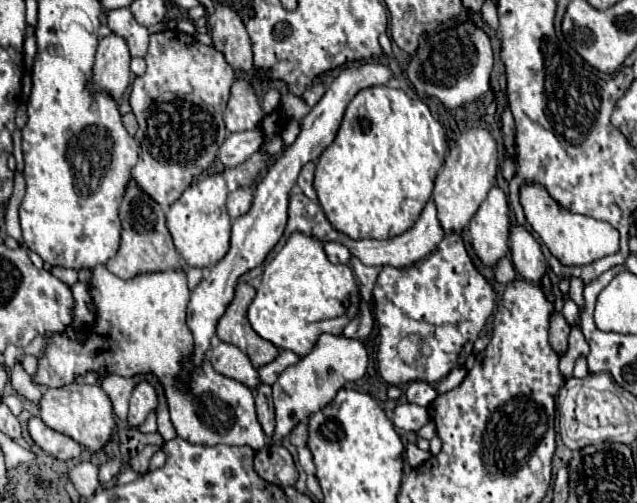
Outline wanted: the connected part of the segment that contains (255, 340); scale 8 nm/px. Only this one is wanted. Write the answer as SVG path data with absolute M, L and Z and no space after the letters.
M238 283L236 287L236 295L234 295L234 301L228 305L226 313L220 317L218 321L218 331L216 335L220 337L220 341L224 343L232 343L236 345L238 349L242 349L252 365L256 369L260 369L262 365L270 363L276 359L278 355L278 349L276 345L272 345L270 341L262 339L248 323L248 317L246 317L246 311L248 311L248 305L252 303L256 291L252 285L248 283Z

